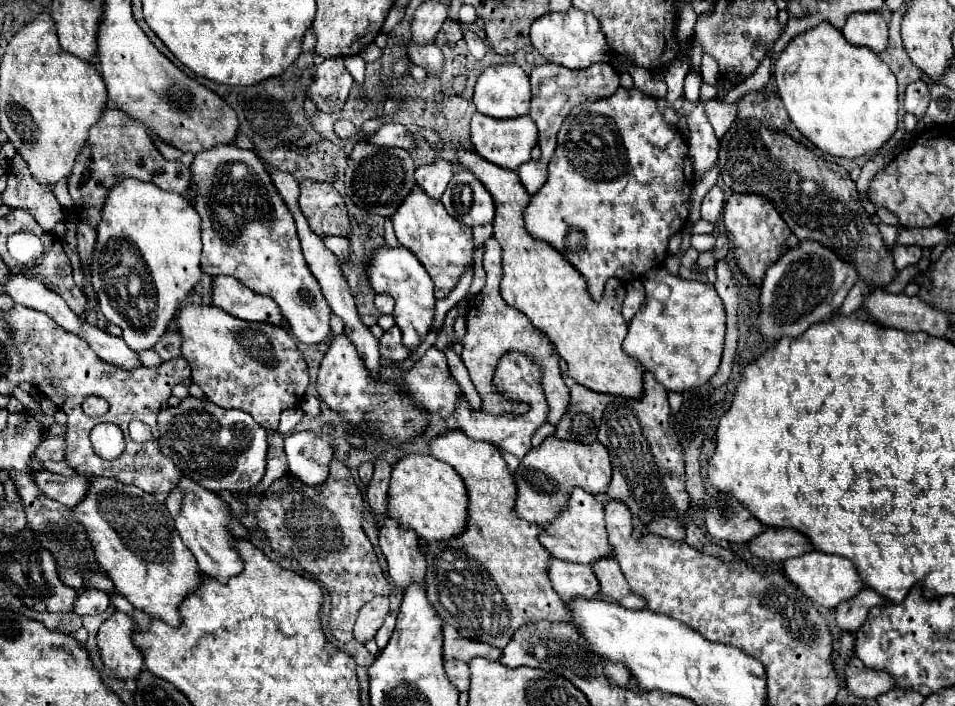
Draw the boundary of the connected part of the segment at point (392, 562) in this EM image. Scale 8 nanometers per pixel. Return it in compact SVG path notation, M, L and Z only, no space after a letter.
M386 519L380 527L380 549L388 561L388 575L402 591L408 585L422 585L426 563L418 547L418 535L410 529L402 529L392 519Z

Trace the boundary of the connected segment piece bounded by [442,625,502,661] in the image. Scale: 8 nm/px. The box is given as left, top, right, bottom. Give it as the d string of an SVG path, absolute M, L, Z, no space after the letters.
M450 625L442 627L442 635L444 635L444 647L442 647L444 649L444 659L466 661L466 659L472 659L472 657L484 657L488 661L496 661L502 653L500 649L494 649L486 643L470 641L470 639L460 637L460 633Z

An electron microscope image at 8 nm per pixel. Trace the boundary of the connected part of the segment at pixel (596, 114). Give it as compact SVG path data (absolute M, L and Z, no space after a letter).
M618 87L618 89L614 91L614 95L610 95L610 97L576 105L576 107L570 111L570 115L564 119L564 123L562 123L562 127L560 127L560 131L558 131L558 147L556 147L556 151L554 151L552 161L548 163L548 179L546 179L546 183L540 187L540 191L532 195L528 207L524 209L524 221L526 221L526 229L530 231L530 235L536 237L536 239L542 239L542 241L552 243L552 247L556 247L556 249L584 275L584 279L586 279L586 283L588 283L588 289L590 289L590 295L592 295L594 299L600 299L602 289L604 289L604 283L606 283L610 277L618 277L618 279L622 279L622 281L638 279L638 277L642 277L648 269L656 267L658 263L662 263L662 261L666 259L670 235L682 231L682 229L684 229L684 223L686 223L686 219L688 219L688 207L690 207L690 191L692 191L692 185L694 185L694 171L692 171L692 165L688 163L688 145L686 145L686 139L684 139L684 135L680 133L680 129L676 129L676 127L672 127L670 123L664 121L662 113L656 109L654 97L644 95L644 93L638 91L638 89Z

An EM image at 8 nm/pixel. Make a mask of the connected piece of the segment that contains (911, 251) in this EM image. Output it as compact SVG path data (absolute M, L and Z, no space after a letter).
M894 245L892 247L892 255L894 255L894 265L896 269L904 269L908 265L916 265L920 259L922 259L922 247L916 247L916 245Z

